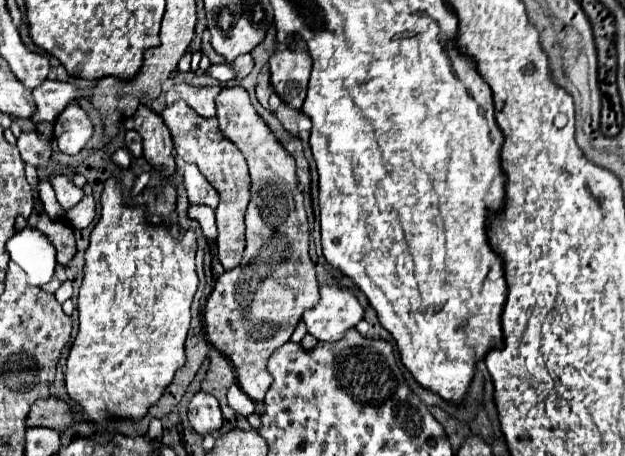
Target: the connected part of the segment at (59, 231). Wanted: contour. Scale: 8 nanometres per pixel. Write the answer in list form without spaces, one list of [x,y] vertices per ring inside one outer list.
[[[38,209],[28,217],[26,225],[42,231],[48,237],[48,241],[58,251],[58,263],[60,265],[68,265],[72,261],[72,257],[76,255],[76,239],[74,239],[74,229],[68,223],[68,219],[64,219],[64,217],[62,219],[50,219],[44,209]]]

